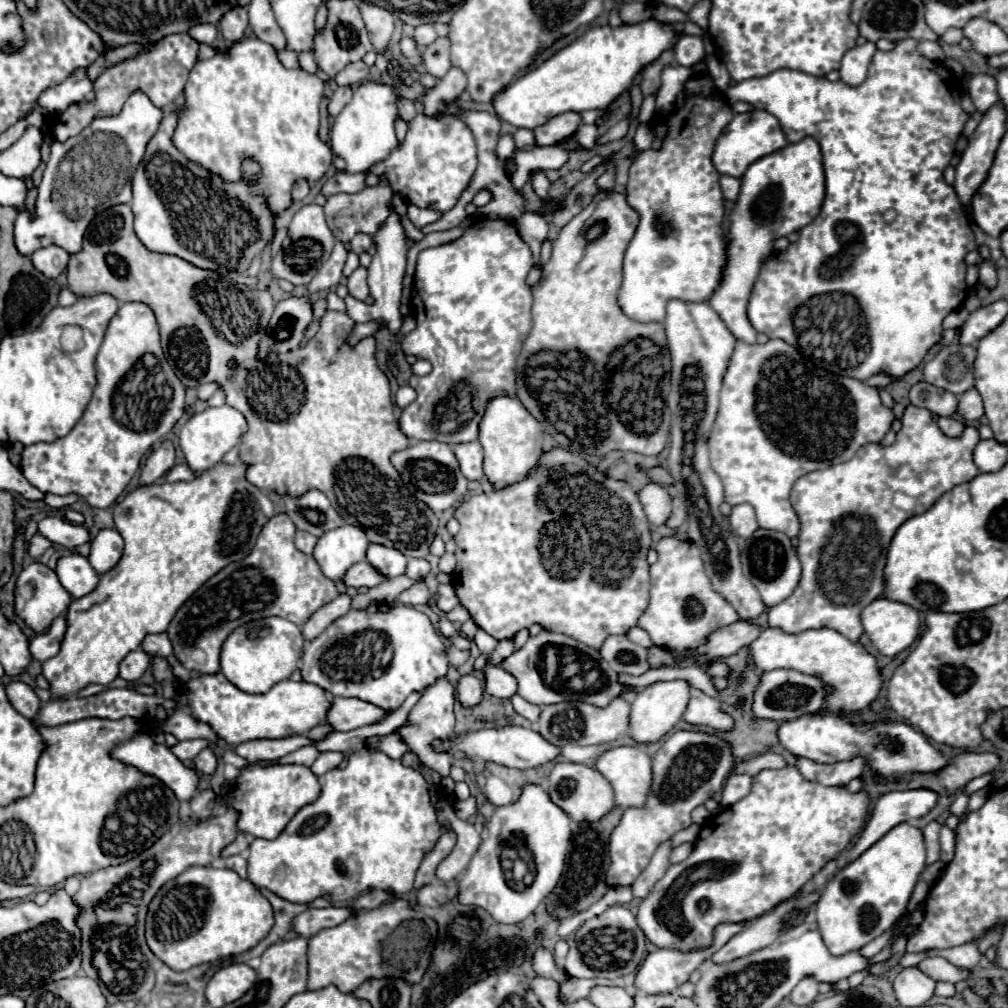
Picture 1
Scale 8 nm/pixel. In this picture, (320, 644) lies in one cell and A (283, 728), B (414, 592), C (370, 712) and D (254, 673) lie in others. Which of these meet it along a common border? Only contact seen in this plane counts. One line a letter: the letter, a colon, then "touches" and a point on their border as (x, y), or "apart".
A: touches (317, 686)
B: touches (409, 604)
C: touches (361, 700)
D: touches (301, 655)

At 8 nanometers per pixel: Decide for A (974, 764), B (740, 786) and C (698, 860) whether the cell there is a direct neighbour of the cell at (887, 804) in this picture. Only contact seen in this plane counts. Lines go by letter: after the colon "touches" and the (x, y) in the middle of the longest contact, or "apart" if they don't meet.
A: touches (927, 789)
B: apart
C: touches (859, 832)

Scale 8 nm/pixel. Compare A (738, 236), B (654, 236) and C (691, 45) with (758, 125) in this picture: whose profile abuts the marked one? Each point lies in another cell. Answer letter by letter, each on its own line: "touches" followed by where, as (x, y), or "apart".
A: touches (761, 157)
B: touches (715, 145)
C: apart

